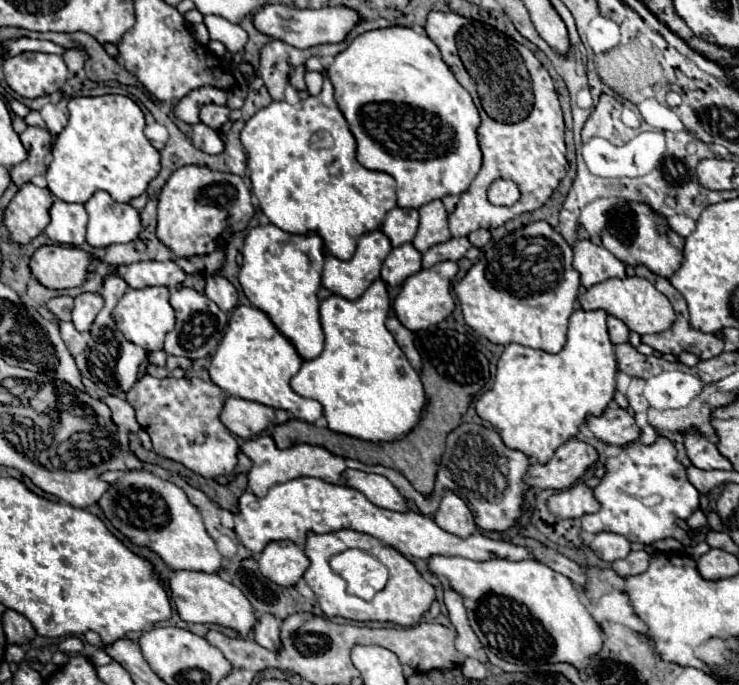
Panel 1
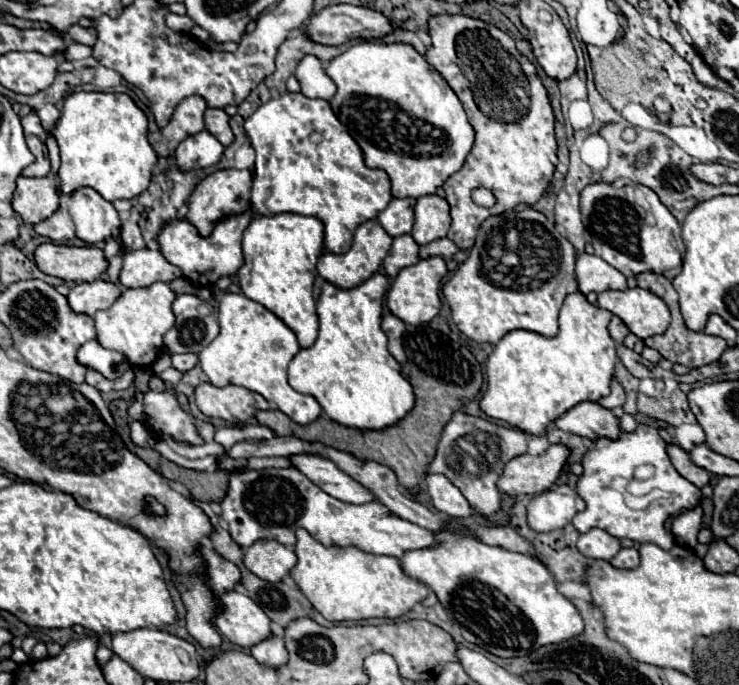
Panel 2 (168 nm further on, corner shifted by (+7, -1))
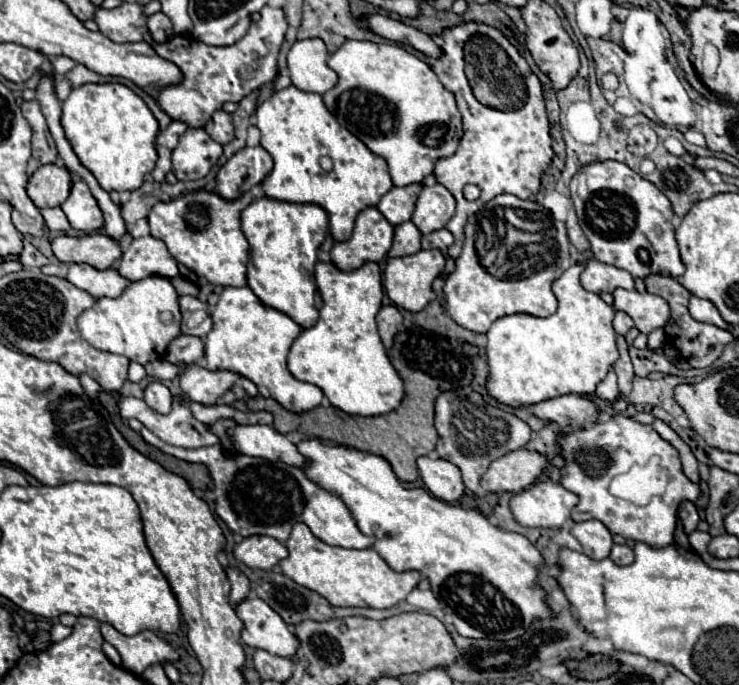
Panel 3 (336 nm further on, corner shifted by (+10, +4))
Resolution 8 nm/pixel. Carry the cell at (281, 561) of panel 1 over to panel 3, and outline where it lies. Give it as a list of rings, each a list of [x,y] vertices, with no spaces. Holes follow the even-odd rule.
[[[252,535],[244,537],[236,545],[234,557],[238,557],[238,561],[254,569],[272,569],[280,559],[288,557],[288,549],[272,537]]]

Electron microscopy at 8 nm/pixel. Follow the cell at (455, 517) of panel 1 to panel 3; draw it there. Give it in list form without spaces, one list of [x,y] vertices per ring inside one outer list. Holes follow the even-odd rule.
[[[418,457],[418,469],[420,469],[420,477],[424,481],[424,485],[428,487],[428,491],[448,503],[454,503],[462,497],[464,493],[464,483],[462,483],[462,475],[460,469],[440,457]]]

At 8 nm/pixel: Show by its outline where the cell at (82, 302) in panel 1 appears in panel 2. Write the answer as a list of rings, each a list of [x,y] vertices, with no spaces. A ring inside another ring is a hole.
[[[105,280],[95,282],[79,282],[71,288],[67,300],[75,314],[87,314],[93,316],[97,310],[109,308],[119,296],[119,290],[115,284]]]

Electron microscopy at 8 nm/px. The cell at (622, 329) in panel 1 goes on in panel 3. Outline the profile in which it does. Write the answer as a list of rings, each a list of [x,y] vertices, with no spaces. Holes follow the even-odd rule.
[[[616,311],[616,317],[614,317],[614,331],[616,331],[618,335],[626,335],[632,327],[634,327],[634,321],[632,321],[624,311]]]

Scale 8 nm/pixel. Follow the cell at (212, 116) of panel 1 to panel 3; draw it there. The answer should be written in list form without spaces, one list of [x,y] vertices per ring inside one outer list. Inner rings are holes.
[[[216,111],[210,121],[204,125],[204,131],[218,141],[220,145],[226,145],[234,139],[234,127],[232,127],[232,117],[224,111]]]

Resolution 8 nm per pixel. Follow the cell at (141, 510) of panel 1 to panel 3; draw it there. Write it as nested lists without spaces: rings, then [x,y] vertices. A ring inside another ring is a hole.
[[[226,569],[226,575],[230,579],[232,591],[230,591],[230,605],[236,607],[240,601],[244,601],[250,595],[250,581],[248,577],[238,569]]]

